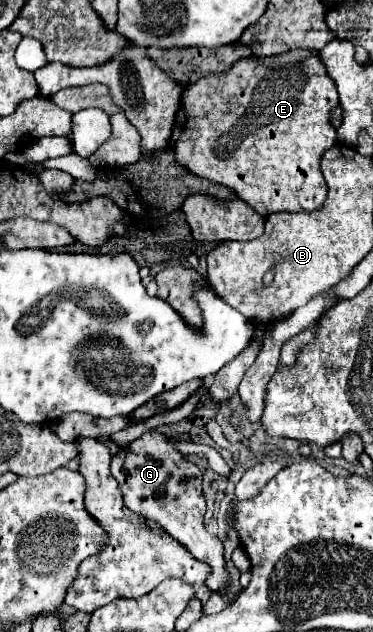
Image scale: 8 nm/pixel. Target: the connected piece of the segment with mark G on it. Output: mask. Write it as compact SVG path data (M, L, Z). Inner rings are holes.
M148 431L134 443L120 449L112 459L112 475L124 491L124 503L130 511L156 521L168 531L182 547L186 547L194 559L210 567L206 587L216 593L230 585L232 577L226 569L222 541L204 529L206 501L202 495L202 473L194 463L188 463L176 445L158 431Z

